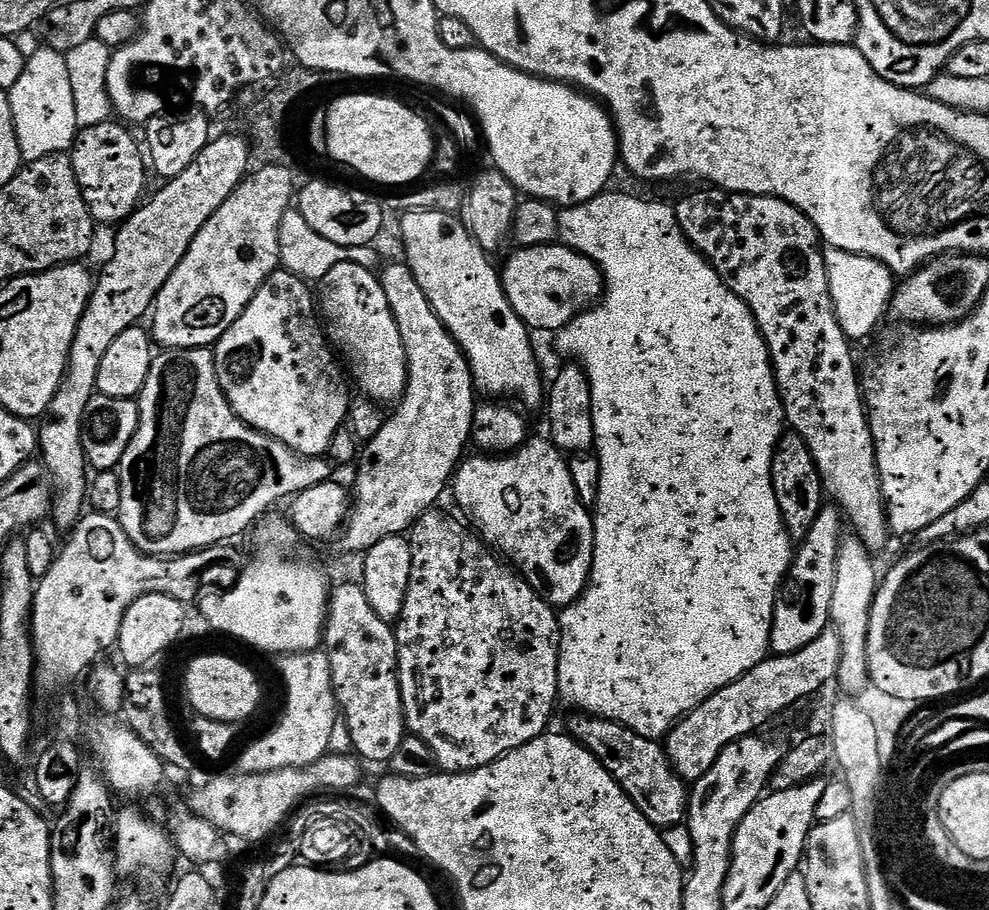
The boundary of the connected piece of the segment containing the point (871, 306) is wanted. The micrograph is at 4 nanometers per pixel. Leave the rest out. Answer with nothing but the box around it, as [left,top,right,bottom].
[824,248,894,341]

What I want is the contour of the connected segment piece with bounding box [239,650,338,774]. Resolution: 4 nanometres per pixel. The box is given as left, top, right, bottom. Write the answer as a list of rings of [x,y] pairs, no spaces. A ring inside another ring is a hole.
[[[323,650],[315,652],[294,652],[283,657],[280,672],[288,687],[288,701],[284,704],[284,717],[277,722],[261,740],[256,740],[240,756],[239,771],[277,772],[283,768],[307,768],[329,755],[332,735],[338,724],[338,705],[332,689],[332,675],[328,654]]]

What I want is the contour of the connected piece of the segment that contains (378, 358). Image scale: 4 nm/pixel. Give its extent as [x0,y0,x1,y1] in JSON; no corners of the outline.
[318,264,408,405]

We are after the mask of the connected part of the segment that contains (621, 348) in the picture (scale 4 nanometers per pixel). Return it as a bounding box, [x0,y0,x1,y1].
[554,190,794,741]

